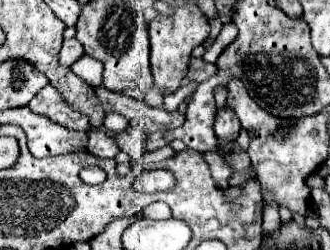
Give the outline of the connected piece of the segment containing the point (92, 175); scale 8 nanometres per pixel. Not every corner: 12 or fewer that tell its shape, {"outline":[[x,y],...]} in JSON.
{"outline":[[84,167],[80,179],[88,185],[106,181],[100,167]]}

